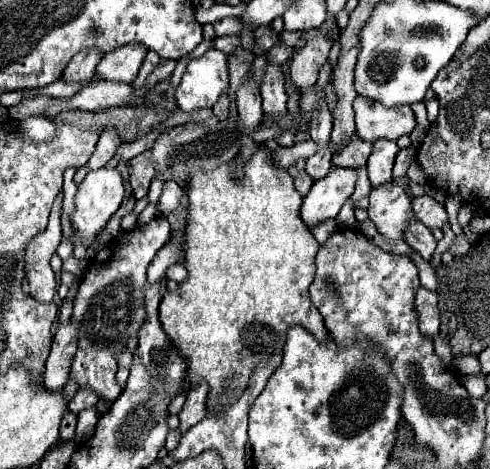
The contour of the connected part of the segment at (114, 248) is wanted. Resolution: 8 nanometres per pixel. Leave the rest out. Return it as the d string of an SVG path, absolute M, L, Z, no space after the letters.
M154 217L148 225L136 225L128 233L126 243L110 243L102 249L88 273L82 279L82 285L74 297L72 319L80 323L78 331L78 351L70 369L70 377L80 387L90 387L100 399L114 403L120 397L122 387L116 383L116 355L124 351L126 341L138 333L144 319L144 283L146 267L154 255L170 241L170 225L164 217Z

